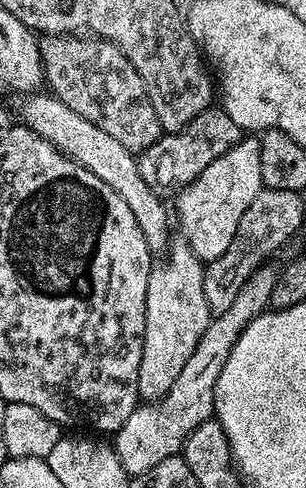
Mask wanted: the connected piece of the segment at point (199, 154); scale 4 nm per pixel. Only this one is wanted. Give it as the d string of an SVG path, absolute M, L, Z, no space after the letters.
M204 108L186 128L162 134L147 151L137 156L139 174L143 174L143 182L147 182L153 192L176 194L195 182L195 178L199 178L199 174L203 174L203 170L207 170L211 162L215 162L215 158L227 154L227 150L234 148L242 138L243 130L235 122L231 122L224 108Z

